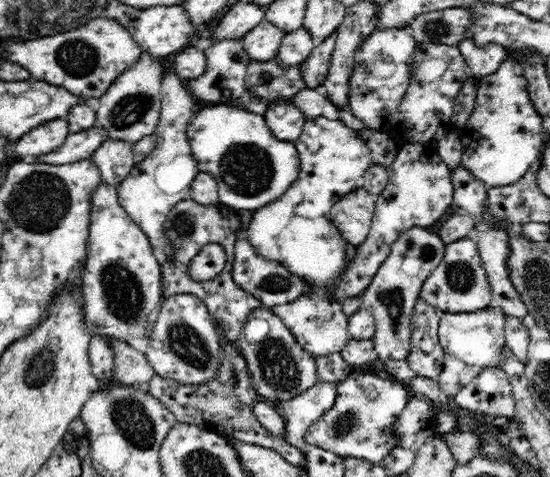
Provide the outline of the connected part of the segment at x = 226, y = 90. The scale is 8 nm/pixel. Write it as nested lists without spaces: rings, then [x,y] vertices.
[[[219,39],[203,46],[206,56],[206,70],[203,76],[190,80],[189,88],[196,100],[205,100],[217,105],[233,104],[246,89],[246,73],[251,62],[251,57],[244,52],[242,39]]]

